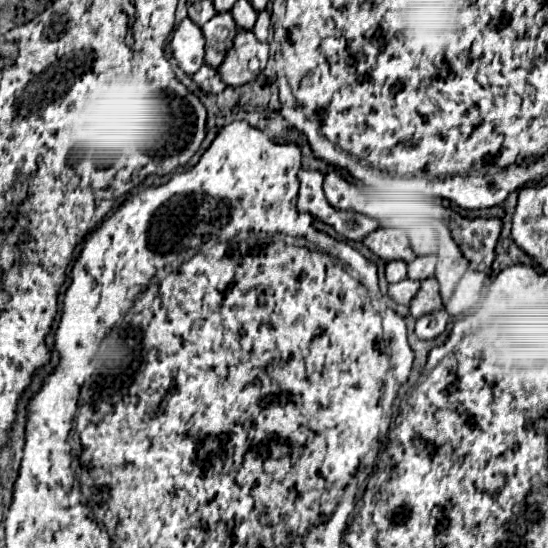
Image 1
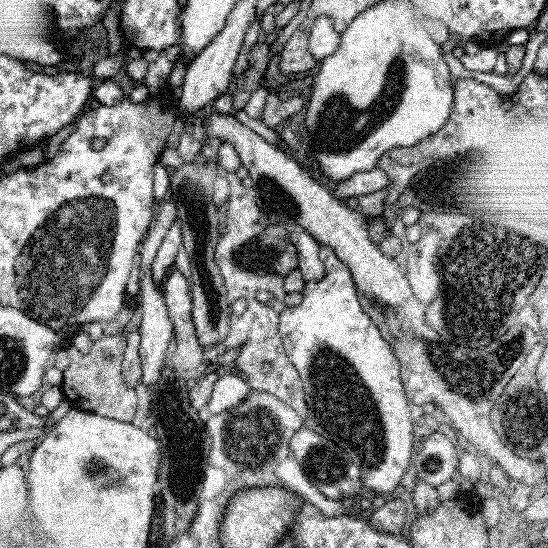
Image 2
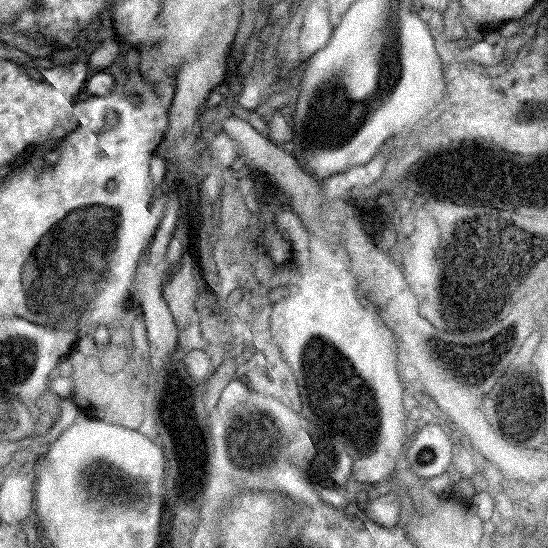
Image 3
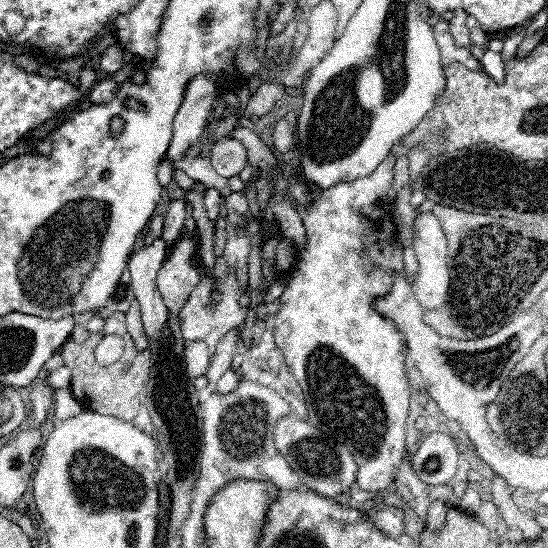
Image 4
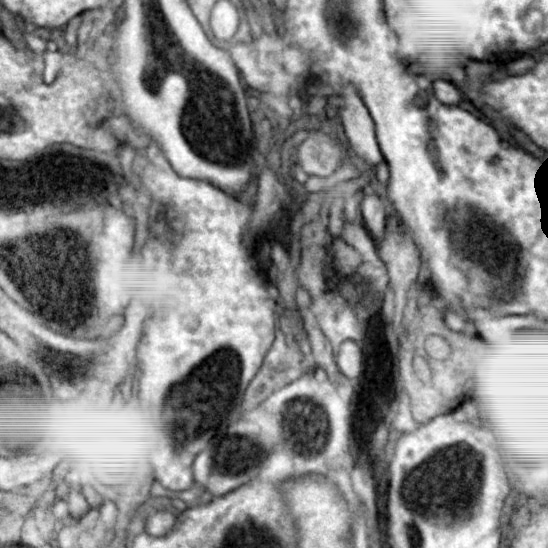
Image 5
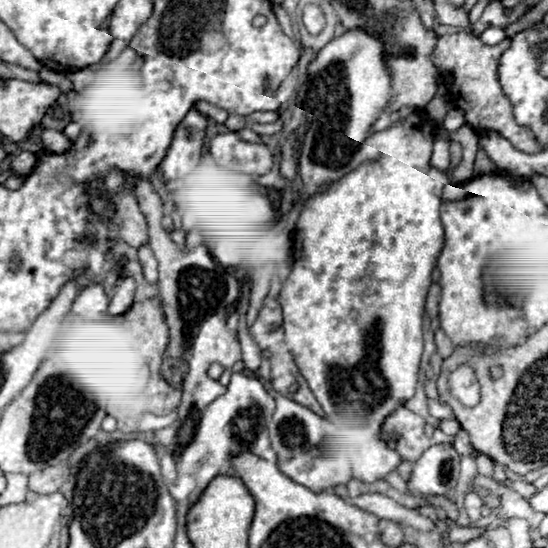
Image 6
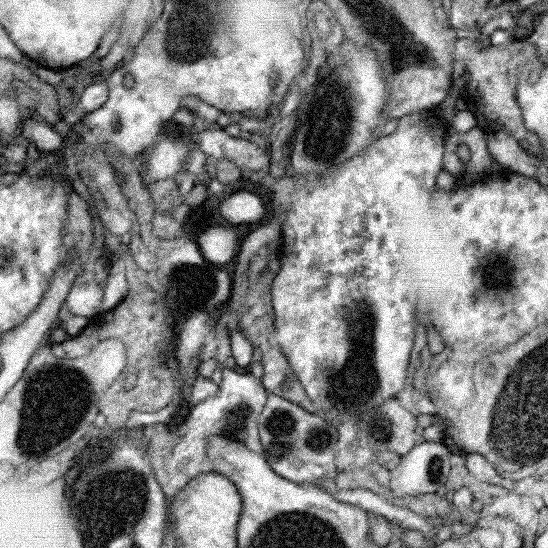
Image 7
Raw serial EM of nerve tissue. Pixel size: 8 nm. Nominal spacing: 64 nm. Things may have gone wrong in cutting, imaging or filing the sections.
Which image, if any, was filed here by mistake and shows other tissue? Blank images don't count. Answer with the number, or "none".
1

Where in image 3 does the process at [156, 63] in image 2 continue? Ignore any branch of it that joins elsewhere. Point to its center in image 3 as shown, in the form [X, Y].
[147, 55]

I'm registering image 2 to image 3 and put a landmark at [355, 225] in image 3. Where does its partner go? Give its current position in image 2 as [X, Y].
[361, 233]

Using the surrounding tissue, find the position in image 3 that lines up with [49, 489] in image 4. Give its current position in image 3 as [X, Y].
[55, 497]

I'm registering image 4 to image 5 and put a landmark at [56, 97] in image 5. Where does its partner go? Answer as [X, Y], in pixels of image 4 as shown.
[491, 97]

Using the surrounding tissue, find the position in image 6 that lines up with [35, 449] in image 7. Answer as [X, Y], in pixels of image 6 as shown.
[45, 452]

